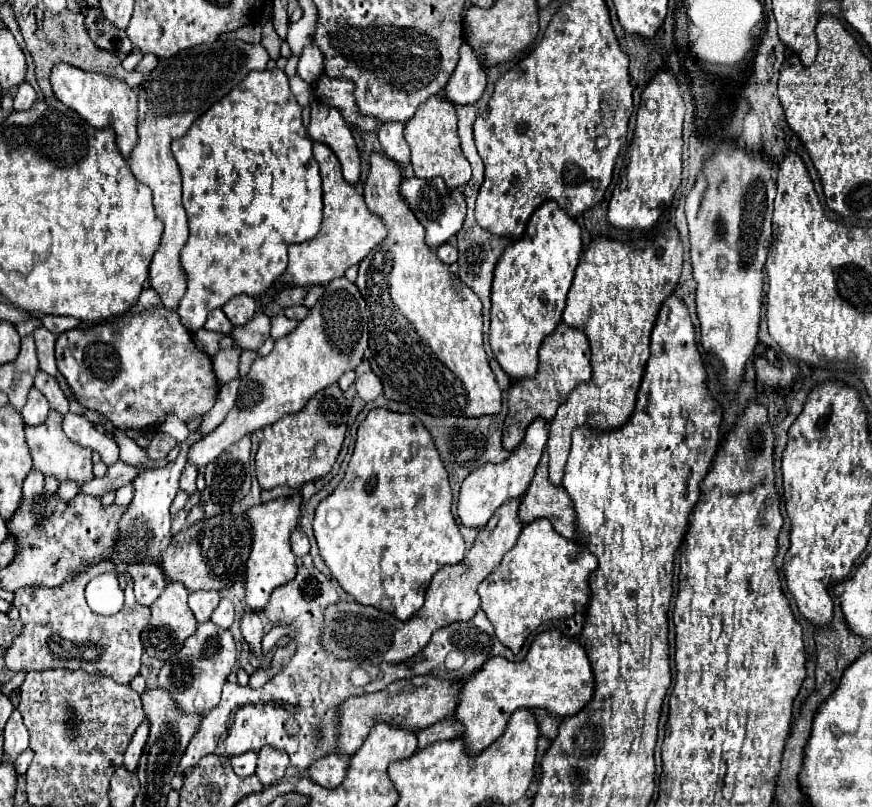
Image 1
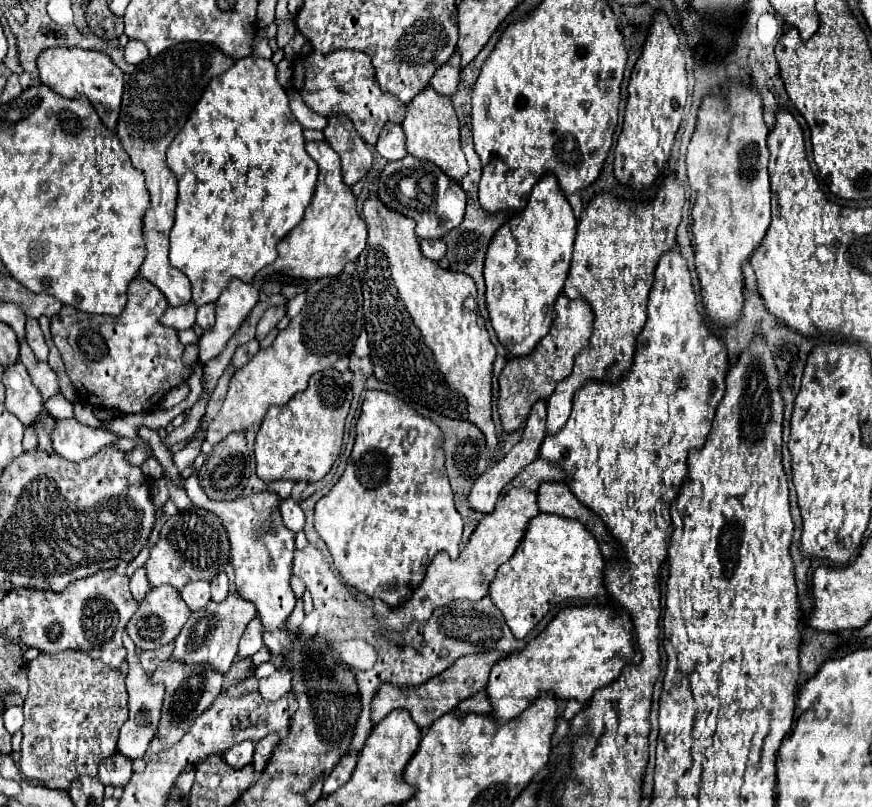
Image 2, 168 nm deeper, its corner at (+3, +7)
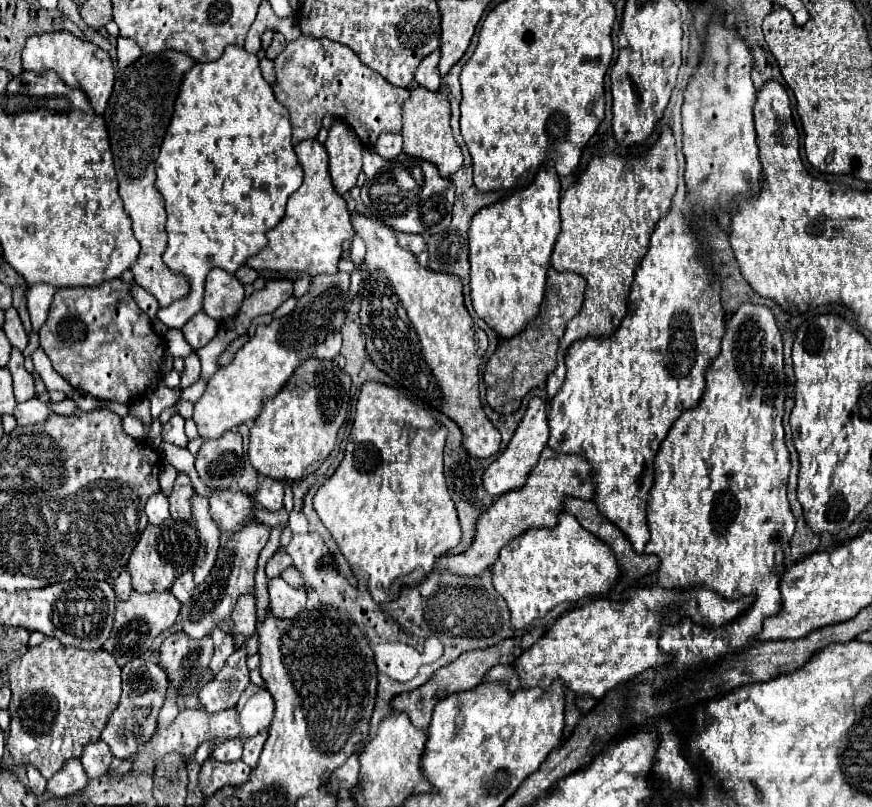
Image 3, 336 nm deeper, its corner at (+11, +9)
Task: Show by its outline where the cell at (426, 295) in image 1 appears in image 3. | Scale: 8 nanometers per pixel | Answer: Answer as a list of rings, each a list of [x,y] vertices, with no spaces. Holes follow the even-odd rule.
[[[353,214],[351,224],[367,246],[367,254],[363,260],[365,278],[359,318],[365,336],[365,350],[371,362],[387,376],[391,376],[393,382],[403,388],[409,400],[413,400],[419,406],[437,408],[447,418],[455,420],[463,432],[467,452],[471,452],[477,458],[487,458],[495,454],[501,446],[501,434],[487,420],[479,400],[479,364],[487,350],[487,334],[479,326],[475,326],[473,318],[469,316],[463,304],[461,278],[455,274],[443,274],[421,266],[415,254],[403,250],[397,244],[397,232],[385,222],[373,220],[363,214]]]

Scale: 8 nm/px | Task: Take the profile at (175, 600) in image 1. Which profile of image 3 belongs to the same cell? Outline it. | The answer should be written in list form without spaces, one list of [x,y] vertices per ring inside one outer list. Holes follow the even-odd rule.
[[[169,590],[149,592],[149,594],[133,592],[129,600],[117,604],[113,632],[111,632],[111,638],[105,642],[105,650],[117,660],[119,666],[125,666],[129,658],[141,656],[151,646],[151,642],[157,638],[157,634],[169,630],[175,624],[179,610],[181,610],[181,602]]]

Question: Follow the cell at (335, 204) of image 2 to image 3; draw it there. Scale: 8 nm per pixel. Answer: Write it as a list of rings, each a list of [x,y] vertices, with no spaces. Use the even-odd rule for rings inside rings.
[[[303,140],[295,146],[295,154],[299,158],[299,164],[305,170],[305,180],[301,184],[301,188],[289,198],[287,202],[287,214],[283,216],[283,220],[279,222],[279,226],[275,226],[273,230],[267,232],[269,236],[269,244],[255,254],[255,258],[247,260],[247,266],[251,266],[253,270],[277,270],[277,272],[301,272],[301,274],[309,274],[309,276],[317,276],[317,274],[335,274],[337,272],[337,262],[343,254],[343,242],[351,242],[355,236],[355,230],[351,226],[349,220],[349,210],[347,204],[343,200],[343,196],[335,190],[331,176],[329,176],[329,156],[323,144],[319,144],[317,140]]]

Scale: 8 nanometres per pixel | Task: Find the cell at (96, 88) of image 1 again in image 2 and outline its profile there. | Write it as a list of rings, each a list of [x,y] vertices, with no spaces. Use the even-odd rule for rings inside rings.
[[[55,46],[39,54],[37,70],[39,70],[41,82],[53,88],[55,92],[67,98],[75,94],[83,94],[93,104],[93,108],[99,112],[99,118],[103,120],[103,124],[115,130],[125,80],[123,80],[123,72],[111,62],[107,54],[97,52],[97,50],[83,50],[77,46]]]

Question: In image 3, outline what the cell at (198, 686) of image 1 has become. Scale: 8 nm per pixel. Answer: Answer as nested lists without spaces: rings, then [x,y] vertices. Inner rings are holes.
[[[255,522],[223,540],[219,558],[217,558],[211,574],[207,576],[207,582],[199,584],[195,588],[195,594],[181,608],[181,626],[183,626],[181,630],[187,634],[187,638],[203,640],[203,638],[211,636],[213,628],[217,628],[221,622],[229,622],[239,596],[253,594],[257,558],[269,540],[269,532],[271,532],[271,528],[267,524]]]

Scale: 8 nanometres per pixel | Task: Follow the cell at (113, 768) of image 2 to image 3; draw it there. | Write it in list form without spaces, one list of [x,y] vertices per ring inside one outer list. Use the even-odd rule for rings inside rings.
[[[99,740],[99,742],[93,742],[93,744],[85,746],[81,762],[83,762],[83,768],[85,768],[87,776],[93,778],[93,780],[99,780],[101,776],[107,774],[109,766],[113,762],[113,754],[111,754],[109,746],[103,740]]]

